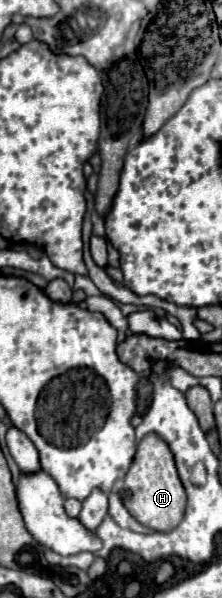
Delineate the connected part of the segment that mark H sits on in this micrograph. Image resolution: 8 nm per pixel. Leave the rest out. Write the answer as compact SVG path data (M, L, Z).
M148 433L140 443L130 471L124 477L124 489L132 493L132 499L126 501L128 511L134 519L154 531L172 531L182 519L186 509L186 491L178 477L174 455L164 439L156 433Z

